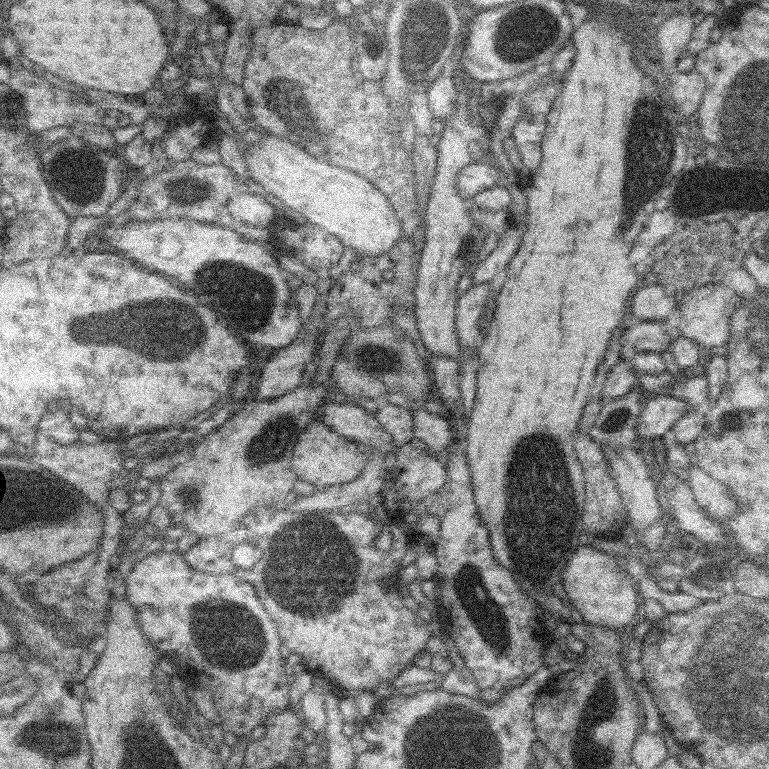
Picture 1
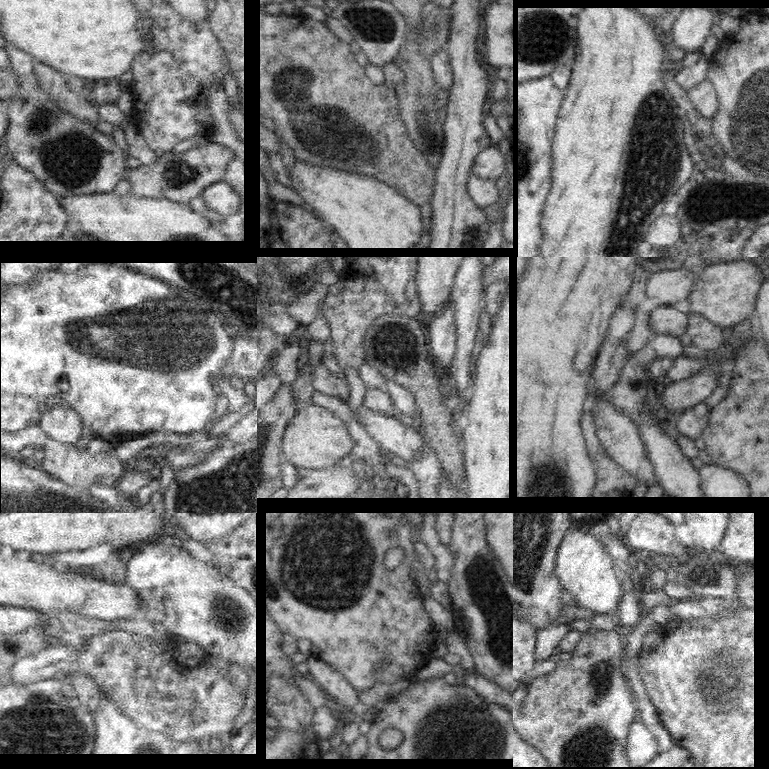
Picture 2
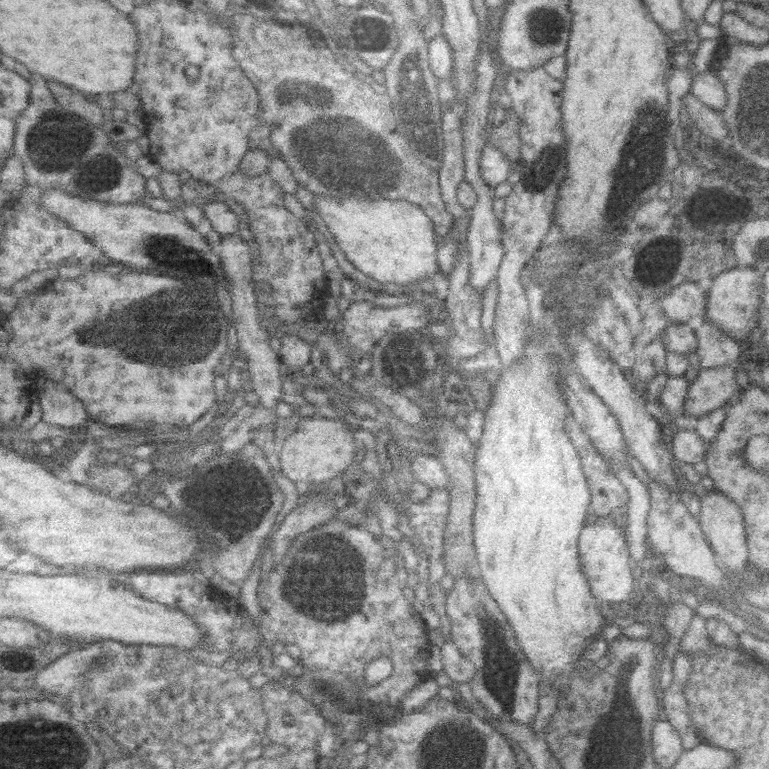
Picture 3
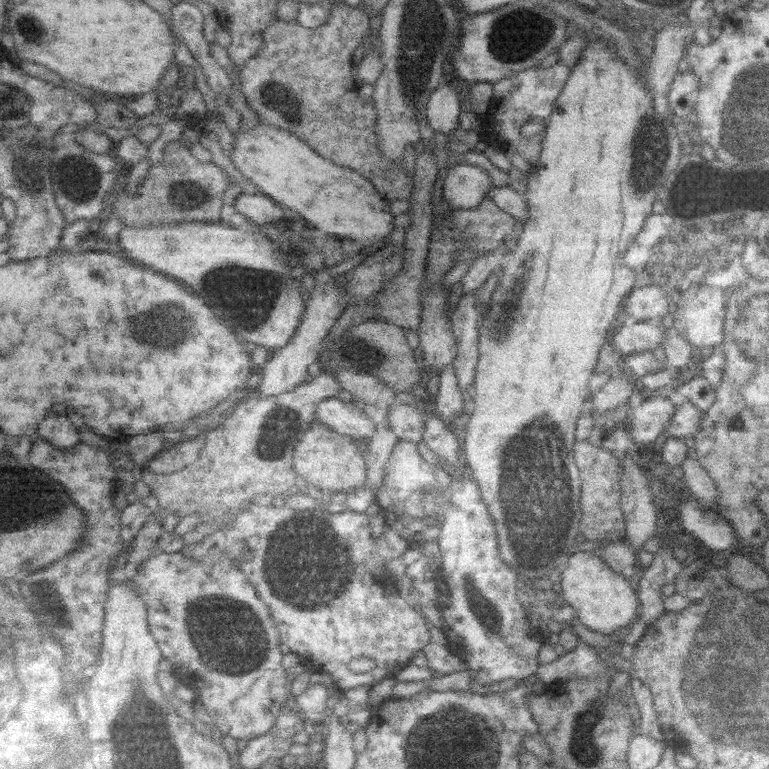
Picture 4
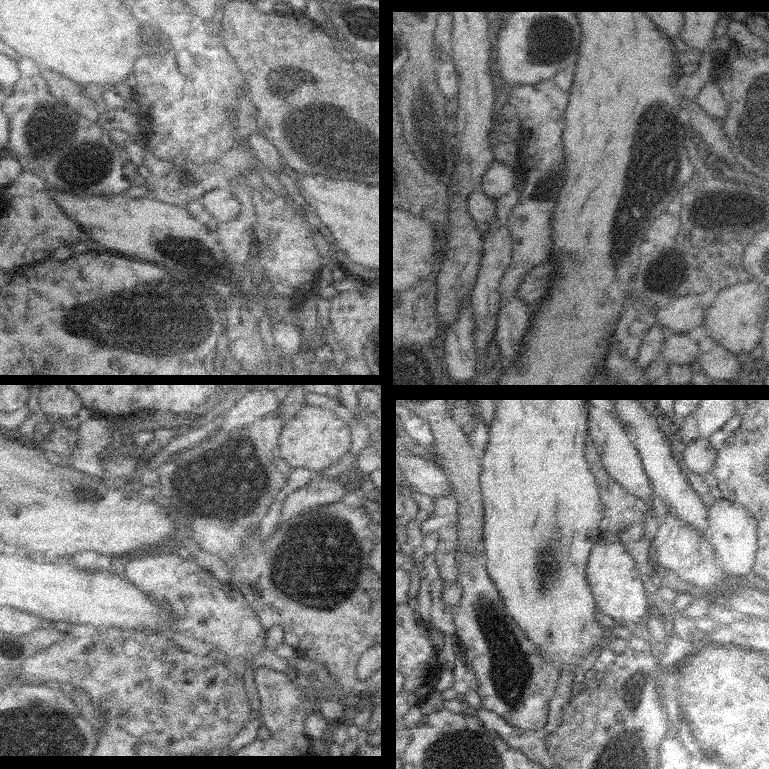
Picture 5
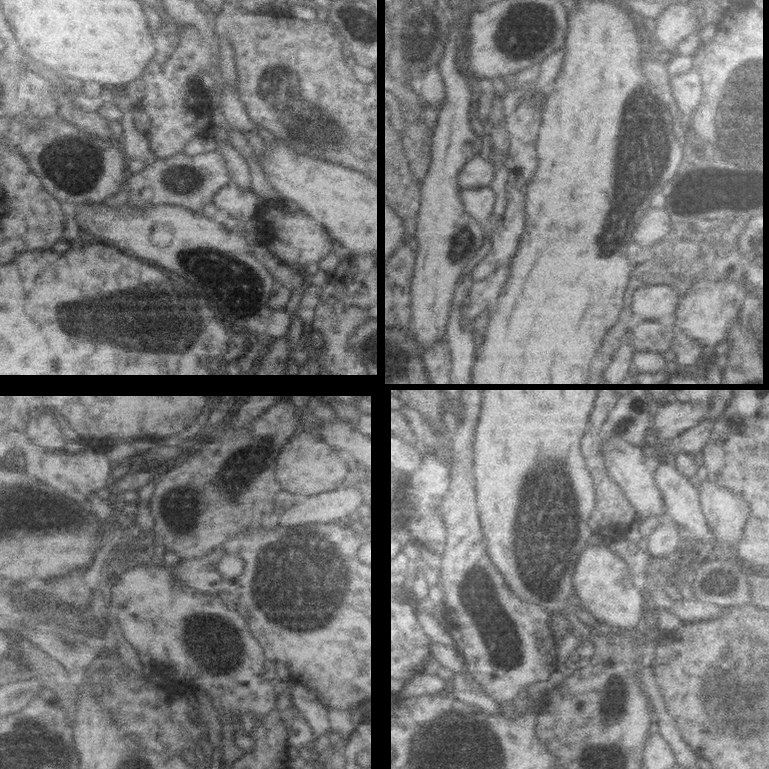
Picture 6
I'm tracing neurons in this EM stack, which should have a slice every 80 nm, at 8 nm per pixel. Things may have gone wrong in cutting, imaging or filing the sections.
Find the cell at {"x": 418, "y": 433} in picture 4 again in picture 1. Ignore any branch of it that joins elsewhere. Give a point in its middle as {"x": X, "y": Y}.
{"x": 400, "y": 423}

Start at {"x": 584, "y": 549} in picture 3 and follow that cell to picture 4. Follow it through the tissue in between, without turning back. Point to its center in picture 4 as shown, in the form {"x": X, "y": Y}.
{"x": 605, "y": 601}

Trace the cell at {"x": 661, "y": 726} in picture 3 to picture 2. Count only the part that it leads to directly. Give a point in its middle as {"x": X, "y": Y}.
{"x": 643, "y": 748}

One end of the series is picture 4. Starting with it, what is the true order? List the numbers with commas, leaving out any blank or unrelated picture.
4, 1, 6, 2, 5, 3

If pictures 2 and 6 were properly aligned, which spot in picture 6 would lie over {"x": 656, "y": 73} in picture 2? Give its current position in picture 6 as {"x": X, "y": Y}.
{"x": 645, "y": 64}

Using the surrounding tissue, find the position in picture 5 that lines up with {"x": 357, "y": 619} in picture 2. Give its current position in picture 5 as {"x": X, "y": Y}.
{"x": 344, "y": 617}

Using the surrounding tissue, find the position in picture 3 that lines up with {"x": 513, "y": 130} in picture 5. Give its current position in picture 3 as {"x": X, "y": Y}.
{"x": 505, "y": 119}

